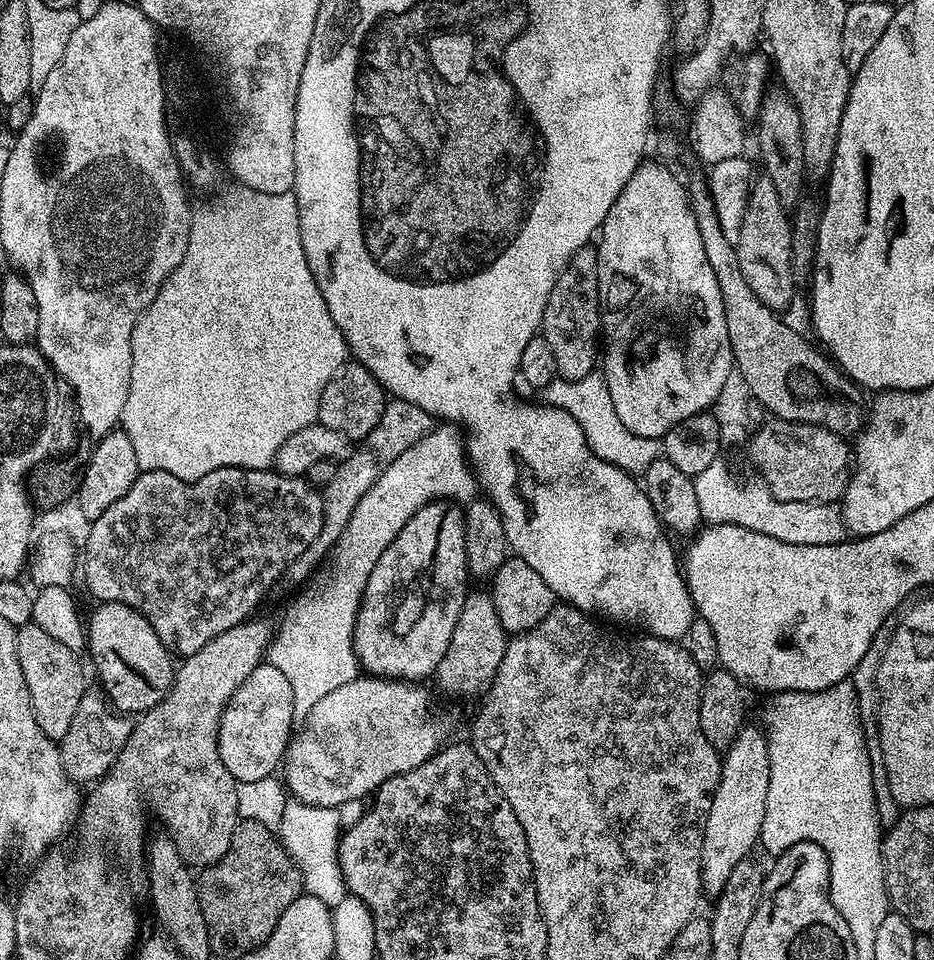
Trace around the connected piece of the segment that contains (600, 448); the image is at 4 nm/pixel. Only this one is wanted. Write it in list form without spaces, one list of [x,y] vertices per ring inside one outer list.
[[[593,370],[586,374],[586,378],[577,380],[557,378],[550,382],[550,386],[539,389],[538,396],[549,408],[566,410],[566,414],[570,414],[570,418],[574,418],[574,422],[582,426],[582,434],[586,434],[586,442],[593,454],[618,466],[622,471],[643,474],[650,462],[661,459],[662,444],[657,437],[639,436],[622,426],[622,418],[618,418],[618,410],[614,410],[603,371]]]

